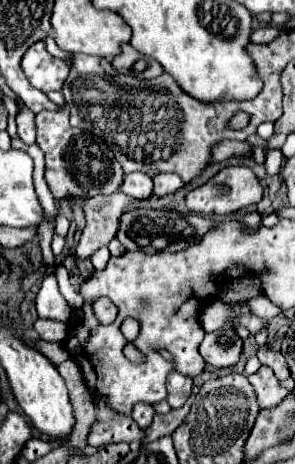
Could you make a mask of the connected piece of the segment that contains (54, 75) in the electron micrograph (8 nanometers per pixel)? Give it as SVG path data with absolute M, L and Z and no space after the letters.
M39 40L35 42L23 56L21 60L21 68L27 76L27 80L31 82L31 86L35 86L41 92L51 92L51 90L61 90L65 78L67 78L67 70L69 64L65 60L53 58L47 50L45 50L45 42Z

